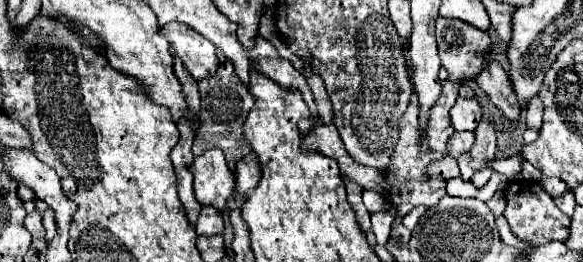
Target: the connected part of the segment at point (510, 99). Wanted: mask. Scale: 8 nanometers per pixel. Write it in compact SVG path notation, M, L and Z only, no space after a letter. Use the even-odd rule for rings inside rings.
M490 59L486 69L476 77L476 83L488 95L488 99L504 113L506 119L510 119L510 121L520 119L520 107L518 107L516 93L510 85L508 75L504 73L504 69L500 67L498 61Z

